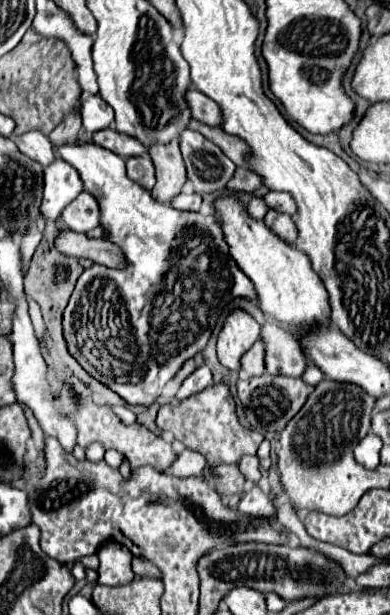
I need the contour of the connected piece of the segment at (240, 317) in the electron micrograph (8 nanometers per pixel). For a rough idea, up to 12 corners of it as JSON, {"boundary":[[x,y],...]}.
{"boundary":[[244,311],[228,315],[218,335],[218,359],[240,371],[240,357],[260,337]]}

